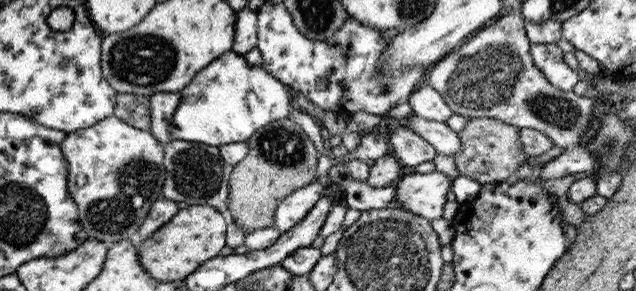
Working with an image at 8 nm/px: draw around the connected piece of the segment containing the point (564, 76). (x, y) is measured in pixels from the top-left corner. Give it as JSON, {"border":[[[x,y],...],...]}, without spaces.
{"border":[[[556,43],[532,44],[530,53],[533,57],[534,65],[559,90],[569,92],[579,81],[579,73],[575,72],[563,61],[563,52]]]}

